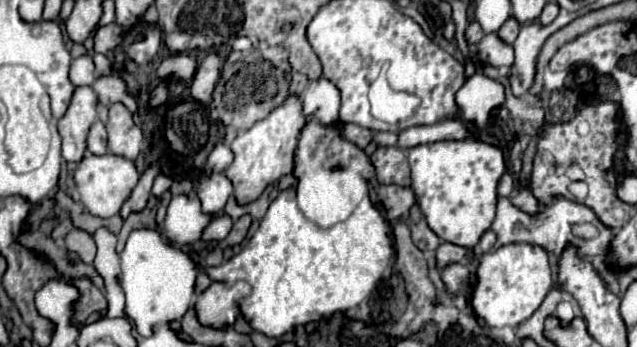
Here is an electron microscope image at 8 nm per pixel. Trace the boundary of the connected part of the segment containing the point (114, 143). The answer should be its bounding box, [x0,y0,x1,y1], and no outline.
[107,103,143,161]

